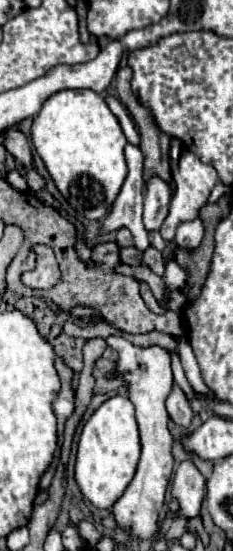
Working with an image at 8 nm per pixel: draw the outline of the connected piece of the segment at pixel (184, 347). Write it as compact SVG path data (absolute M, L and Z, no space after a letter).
M186 334L180 336L180 338L176 338L176 340L178 340L178 354L180 354L180 360L182 360L182 368L184 368L184 372L186 372L186 378L188 378L188 382L190 382L190 386L192 386L196 392L200 392L200 394L210 394L210 390L208 390L206 384L202 382L200 368L198 368L198 364L196 364L196 358L194 358L194 354L192 354L192 348L190 348L190 344L188 344L188 340L186 340Z

